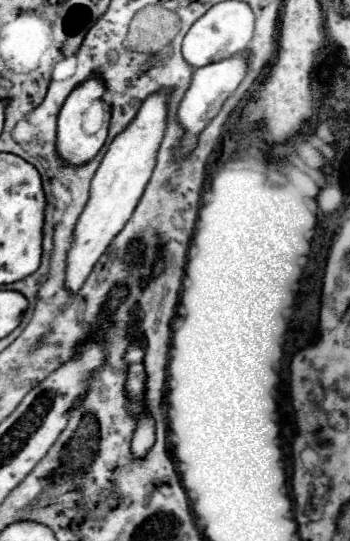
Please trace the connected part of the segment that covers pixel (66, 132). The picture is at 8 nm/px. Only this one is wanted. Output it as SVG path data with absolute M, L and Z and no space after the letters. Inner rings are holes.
M90 76L88 80L84 80L82 84L78 84L72 94L66 98L60 116L58 116L58 138L56 138L56 146L58 146L58 154L70 162L70 164L86 164L88 160L92 160L96 156L96 152L102 148L102 144L106 142L108 136L108 124L110 124L110 104L106 104L102 100L106 92L106 82L102 76ZM96 102L102 104L102 120L86 120L86 112L90 106L94 106Z

